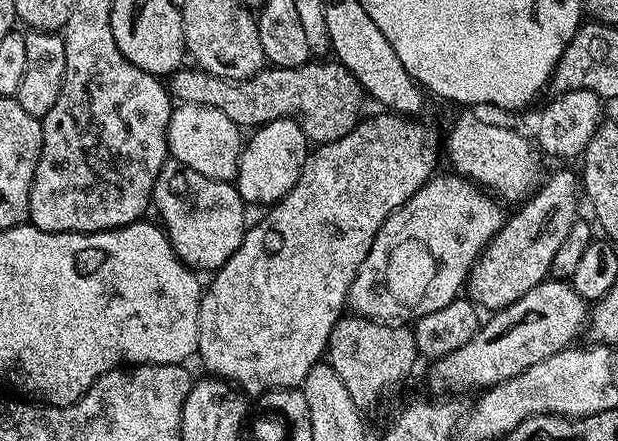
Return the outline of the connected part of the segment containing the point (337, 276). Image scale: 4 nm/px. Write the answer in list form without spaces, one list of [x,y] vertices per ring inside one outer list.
[[[380,111],[380,114],[377,117],[372,117],[369,119],[361,120],[359,125],[355,125],[348,134],[345,135],[342,139],[334,139],[334,143],[330,143],[329,145],[316,145],[315,148],[311,150],[310,159],[304,164],[304,170],[302,171],[302,175],[298,175],[298,183],[294,188],[292,188],[291,192],[287,193],[281,201],[276,202],[275,205],[271,206],[267,210],[268,213],[264,218],[261,219],[257,225],[249,224],[247,226],[244,238],[242,239],[242,243],[240,244],[240,249],[238,251],[234,251],[234,255],[230,259],[226,259],[226,263],[224,264],[223,270],[217,272],[215,274],[216,281],[207,282],[206,285],[206,295],[201,296],[200,299],[200,344],[198,346],[198,358],[200,357],[200,361],[202,364],[208,368],[211,376],[219,377],[227,382],[231,382],[231,384],[235,385],[237,389],[243,390],[245,394],[251,395],[259,395],[265,393],[266,391],[270,391],[274,387],[279,387],[281,389],[288,389],[291,387],[300,387],[304,384],[304,377],[306,375],[310,375],[310,371],[312,370],[313,364],[319,362],[321,360],[322,354],[328,348],[328,340],[330,339],[330,331],[334,331],[334,327],[336,326],[336,322],[338,320],[338,315],[343,314],[346,309],[346,298],[348,292],[350,291],[350,287],[352,286],[352,281],[358,275],[358,267],[360,266],[361,260],[368,253],[368,249],[374,243],[374,239],[376,238],[377,231],[382,227],[382,223],[384,222],[384,218],[388,217],[392,214],[394,209],[399,209],[403,202],[406,202],[415,195],[420,188],[428,182],[433,174],[437,172],[437,169],[434,164],[432,164],[432,160],[435,159],[436,156],[441,156],[442,153],[442,137],[435,133],[434,130],[431,129],[428,125],[423,125],[422,122],[416,121],[420,119],[413,119],[411,116],[404,116],[398,113],[394,113],[391,111]]]

